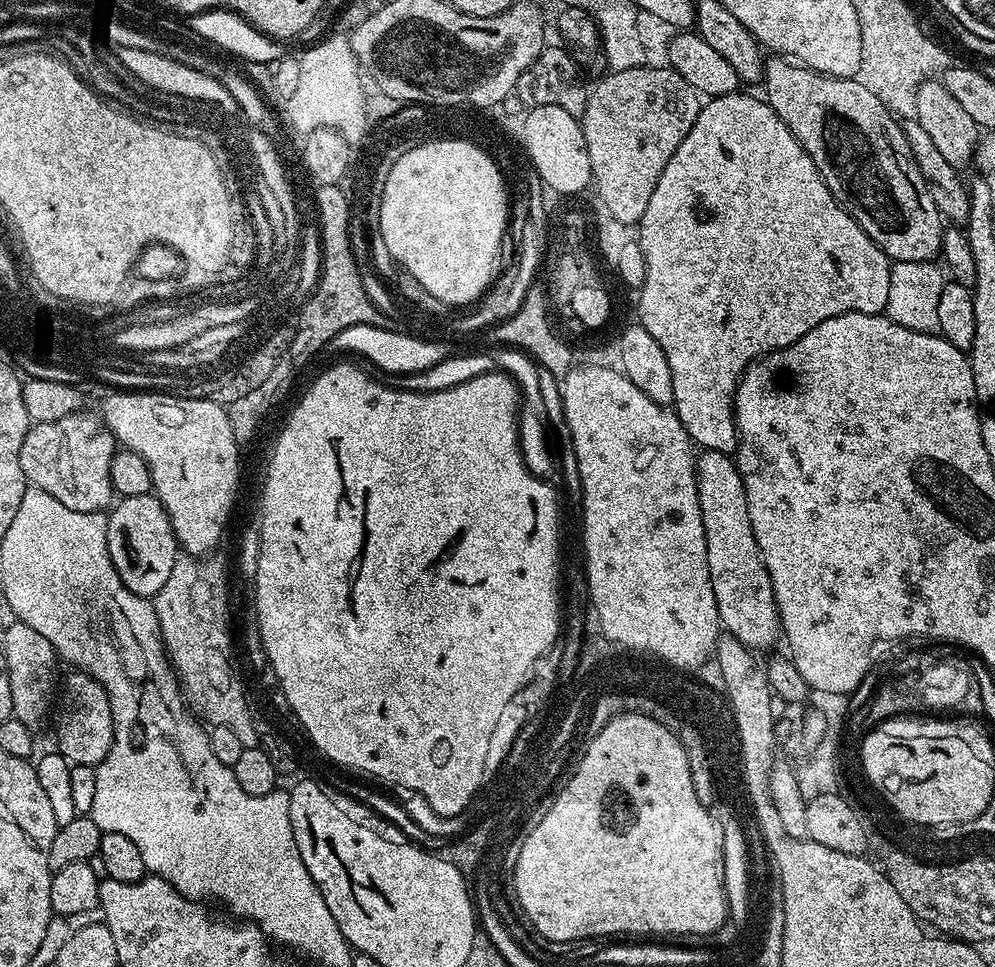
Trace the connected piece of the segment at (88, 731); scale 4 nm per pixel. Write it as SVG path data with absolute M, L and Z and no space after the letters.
M79 670L69 671L69 676L62 680L62 695L58 700L58 712L60 717L56 720L56 744L55 747L63 754L69 764L101 764L112 745L114 738L114 718L110 714L110 698L104 687L92 676Z

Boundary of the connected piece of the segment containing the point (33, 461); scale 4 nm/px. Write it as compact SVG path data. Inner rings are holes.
M81 410L54 422L32 424L22 442L20 465L31 487L58 498L62 506L79 512L104 512L114 504L112 459L117 451L116 438L103 419Z

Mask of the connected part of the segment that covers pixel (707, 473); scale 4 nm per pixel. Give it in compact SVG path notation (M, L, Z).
M701 451L696 457L698 506L702 510L702 526L706 530L706 562L710 566L710 586L714 586L714 602L718 606L720 626L753 653L767 653L772 643L782 636L780 611L774 598L770 574L760 557L758 542L750 526L750 506L746 502L746 486L742 486L736 461L726 452Z

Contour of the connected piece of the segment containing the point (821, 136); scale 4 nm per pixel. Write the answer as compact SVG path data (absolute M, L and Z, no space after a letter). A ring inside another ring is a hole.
M772 54L764 61L764 78L762 81L763 95L766 97L768 105L782 118L782 122L794 134L796 141L810 154L818 174L826 182L830 194L840 204L844 211L848 212L862 226L864 233L876 243L880 249L887 254L892 262L922 262L923 260L935 261L940 256L940 239L944 237L945 225L942 223L940 212L935 208L934 199L930 198L927 184L922 180L918 166L912 157L910 146L907 145L907 138L901 134L901 121L894 118L893 114L870 92L865 86L860 86L855 78L845 78L843 76L823 76L821 72L814 72L811 68L803 67L791 59L779 54Z

